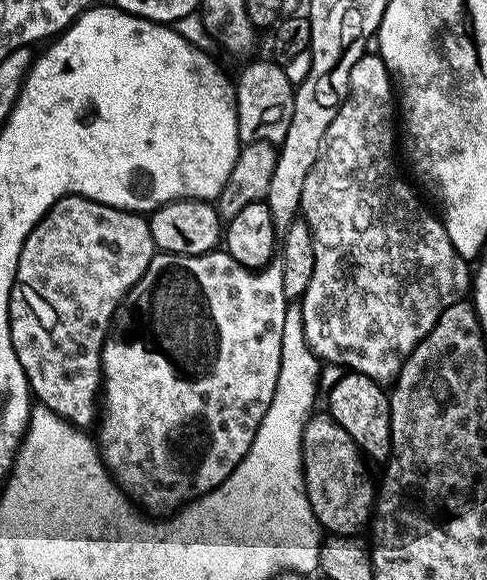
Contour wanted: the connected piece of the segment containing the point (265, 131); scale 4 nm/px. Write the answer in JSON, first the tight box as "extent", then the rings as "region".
{"extent":[235,59,296,145],"region":[[[270,59],[255,60],[237,76],[235,109],[239,119],[239,138],[244,145],[251,143],[282,144],[289,122],[293,118],[296,85],[284,69]]]}

